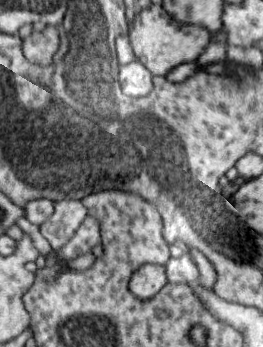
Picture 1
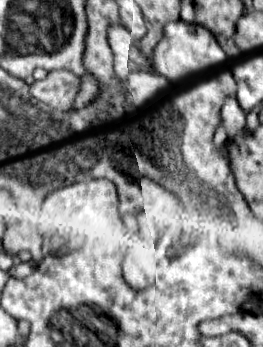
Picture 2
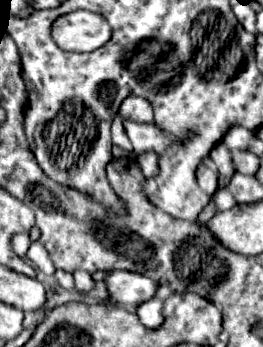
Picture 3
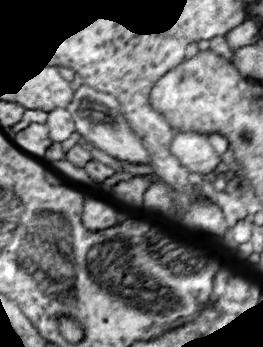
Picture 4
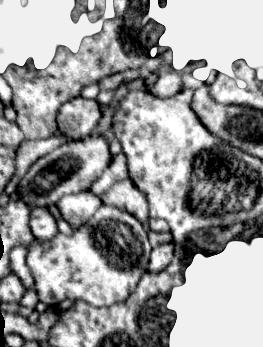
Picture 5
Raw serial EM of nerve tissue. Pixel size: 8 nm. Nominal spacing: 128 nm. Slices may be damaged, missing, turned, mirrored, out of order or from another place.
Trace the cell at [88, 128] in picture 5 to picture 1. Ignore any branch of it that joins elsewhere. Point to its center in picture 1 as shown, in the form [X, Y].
[135, 79]

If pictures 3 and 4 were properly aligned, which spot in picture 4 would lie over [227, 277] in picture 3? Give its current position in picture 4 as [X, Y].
[134, 91]

